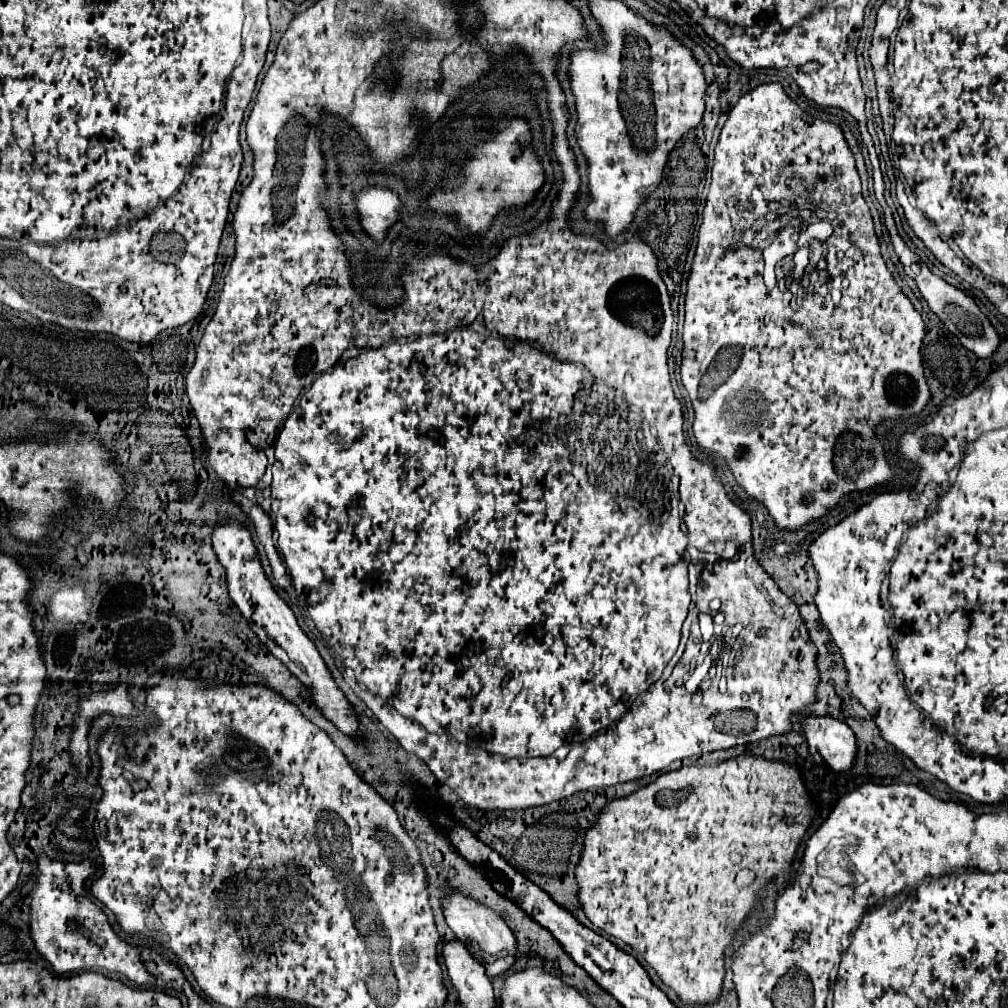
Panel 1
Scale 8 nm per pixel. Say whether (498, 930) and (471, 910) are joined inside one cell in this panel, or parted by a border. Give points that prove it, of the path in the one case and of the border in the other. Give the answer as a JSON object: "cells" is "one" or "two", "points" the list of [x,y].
{"cells":"one","points":[[490,919]]}

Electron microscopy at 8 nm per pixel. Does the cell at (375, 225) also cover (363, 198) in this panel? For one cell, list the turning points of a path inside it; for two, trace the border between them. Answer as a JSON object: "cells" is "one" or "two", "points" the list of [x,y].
{"cells":"one","points":[[376,219]]}

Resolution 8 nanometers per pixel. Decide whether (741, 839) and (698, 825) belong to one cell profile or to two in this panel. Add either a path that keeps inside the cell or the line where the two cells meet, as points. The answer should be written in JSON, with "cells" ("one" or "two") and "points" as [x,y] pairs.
{"cells":"one","points":[[738,837],[716,844]]}

